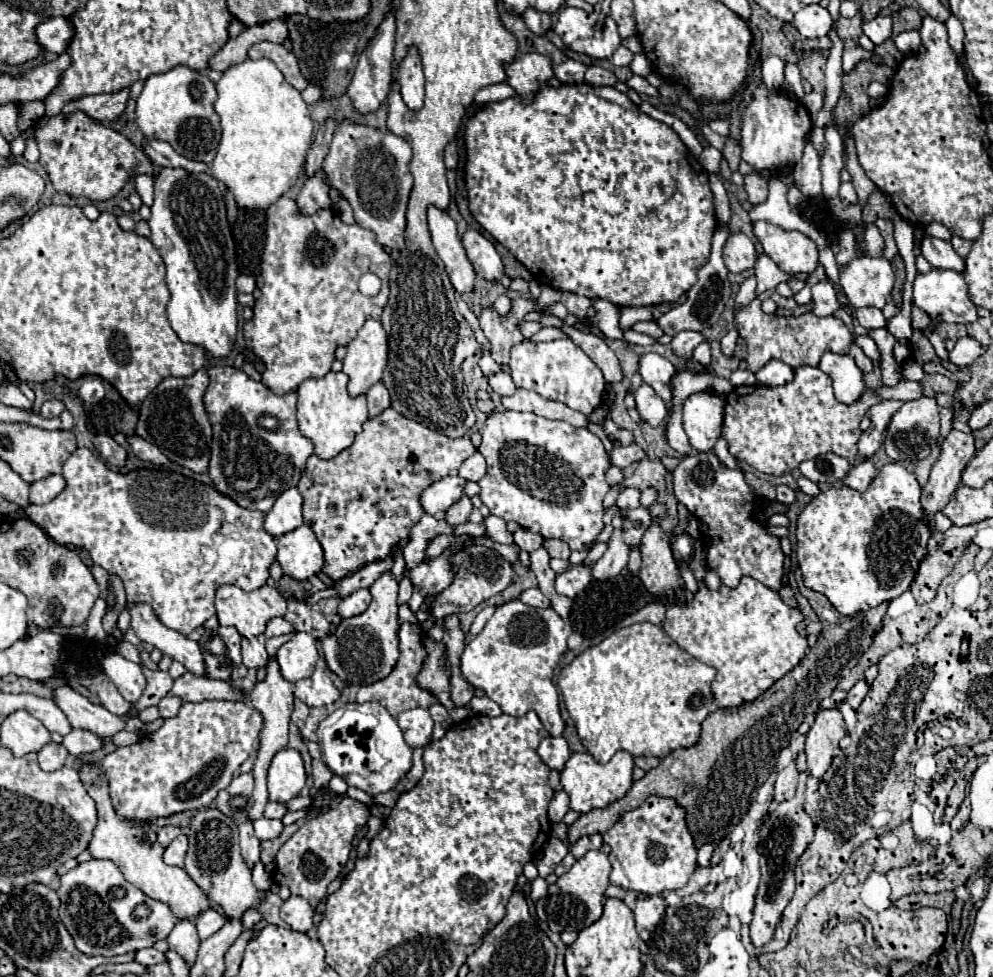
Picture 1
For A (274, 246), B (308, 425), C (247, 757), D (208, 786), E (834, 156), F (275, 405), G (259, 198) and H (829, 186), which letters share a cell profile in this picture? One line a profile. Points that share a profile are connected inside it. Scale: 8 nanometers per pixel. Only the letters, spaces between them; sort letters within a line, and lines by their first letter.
A
B
C D
E H
F
G

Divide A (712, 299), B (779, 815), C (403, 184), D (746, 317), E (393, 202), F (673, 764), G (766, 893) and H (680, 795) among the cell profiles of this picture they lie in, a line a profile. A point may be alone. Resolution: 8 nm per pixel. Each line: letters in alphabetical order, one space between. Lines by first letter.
A
B G
C E
D
F H

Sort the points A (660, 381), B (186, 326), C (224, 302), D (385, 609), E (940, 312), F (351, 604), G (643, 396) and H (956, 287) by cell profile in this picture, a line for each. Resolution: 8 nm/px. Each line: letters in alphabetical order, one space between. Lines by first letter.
A
B C
D
E H
F
G

